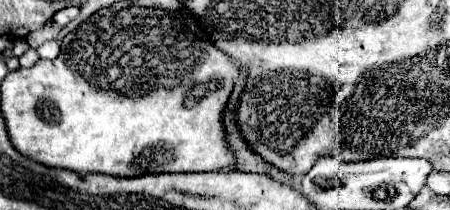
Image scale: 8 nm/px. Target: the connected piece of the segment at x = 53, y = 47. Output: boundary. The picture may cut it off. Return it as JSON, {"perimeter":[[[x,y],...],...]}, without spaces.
{"perimeter":[[[49,40],[49,42],[41,44],[41,46],[37,46],[35,50],[37,50],[39,58],[43,58],[43,60],[55,60],[57,54],[59,54],[59,42],[57,40]]]}

